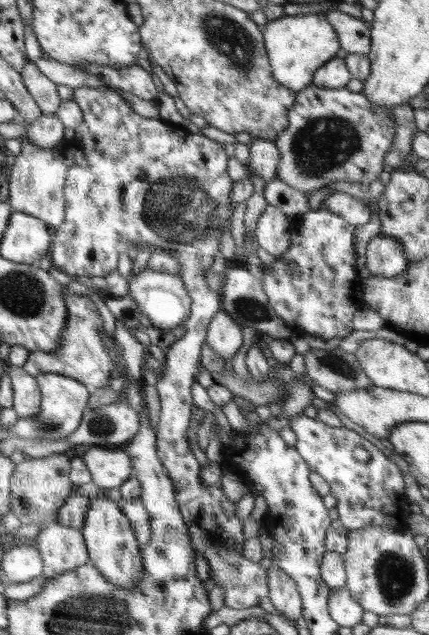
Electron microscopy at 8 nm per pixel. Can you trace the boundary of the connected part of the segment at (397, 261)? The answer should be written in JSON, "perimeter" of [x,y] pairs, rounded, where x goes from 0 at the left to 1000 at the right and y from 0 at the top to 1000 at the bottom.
{"perimeter":[[[883,369],[860,380],[851,419],[867,435],[911,438],[932,433],[951,416],[942,387],[923,375]]]}

